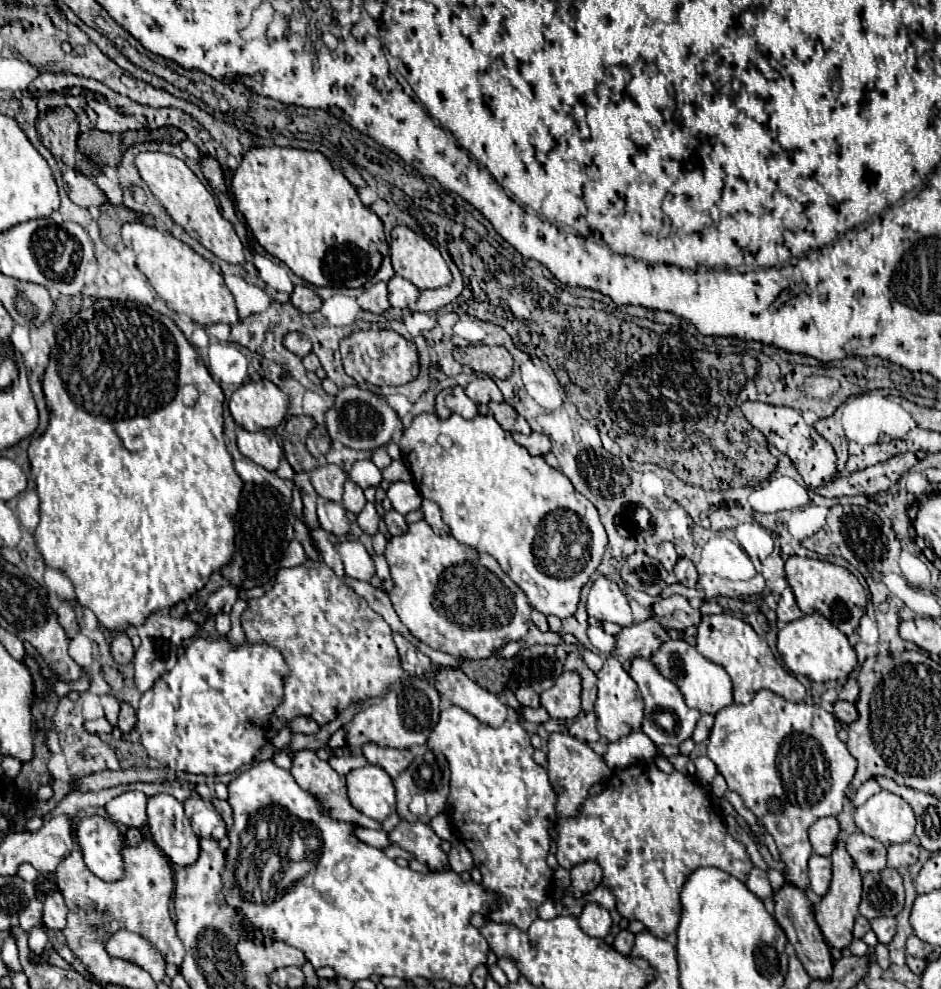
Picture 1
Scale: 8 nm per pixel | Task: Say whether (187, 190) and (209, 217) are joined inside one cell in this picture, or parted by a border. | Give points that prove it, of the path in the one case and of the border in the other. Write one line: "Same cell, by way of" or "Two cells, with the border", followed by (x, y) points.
Same cell, by way of (196, 204)

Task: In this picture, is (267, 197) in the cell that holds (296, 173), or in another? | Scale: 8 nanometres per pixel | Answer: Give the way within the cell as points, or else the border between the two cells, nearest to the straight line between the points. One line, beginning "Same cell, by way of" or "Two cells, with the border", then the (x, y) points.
Same cell, by way of (283, 189)

